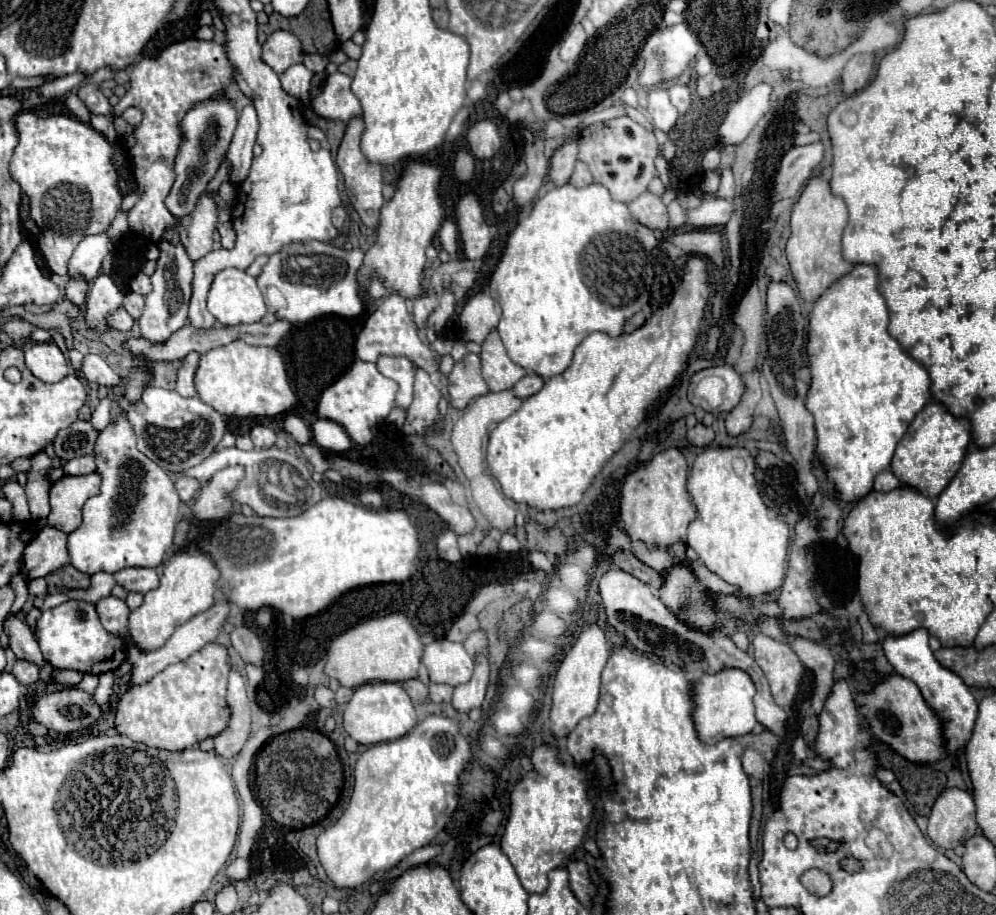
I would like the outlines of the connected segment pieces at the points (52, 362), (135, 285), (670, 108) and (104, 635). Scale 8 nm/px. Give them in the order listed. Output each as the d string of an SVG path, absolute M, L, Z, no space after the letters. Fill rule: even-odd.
M35 342L25 346L25 364L31 370L31 374L43 382L59 382L71 372L67 358L55 342Z
M139 272L133 280L131 280L131 290L141 294L141 296L147 296L151 292L151 278L143 272Z
M653 86L649 90L649 104L647 104L647 112L653 120L653 124L663 130L669 132L675 126L677 120L677 108L671 104L669 94L665 88L661 86Z
M69 600L51 610L45 610L37 620L35 640L39 642L45 660L57 670L77 670L81 674L103 674L103 672L117 670L119 664L127 660L125 638L111 634L101 626L95 606L91 602ZM77 610L85 612L85 622L77 620L75 616Z

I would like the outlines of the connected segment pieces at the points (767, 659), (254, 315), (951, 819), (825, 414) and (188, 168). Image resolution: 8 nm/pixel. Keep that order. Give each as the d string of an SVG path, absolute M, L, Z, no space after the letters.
M757 634L753 638L753 656L769 680L775 702L781 708L791 708L797 702L799 684L805 674L805 666L791 644Z
M221 270L207 296L209 312L223 326L261 322L267 306L253 276L243 270Z
M947 788L933 804L927 834L941 848L965 844L977 832L975 804L969 792Z
M855 264L849 274L835 280L821 294L809 318L807 354L811 360L811 394L807 396L807 408L815 416L817 456L829 468L827 476L835 482L845 502L859 500L871 490L873 478L889 466L911 420L931 400L929 372L887 332L887 304L877 286L877 268L873 264Z
M225 96L201 102L199 106L189 110L187 116L183 118L181 128L185 132L183 134L185 138L179 148L177 160L175 160L177 180L175 180L171 194L167 198L167 208L171 210L171 214L175 214L175 218L183 218L195 208L199 194L207 188L209 180L215 176L215 170L231 144L235 126L237 126L237 114L233 110L231 100Z

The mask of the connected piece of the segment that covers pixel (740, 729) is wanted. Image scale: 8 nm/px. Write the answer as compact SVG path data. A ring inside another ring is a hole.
M723 668L715 674L703 674L695 686L695 728L703 742L719 742L721 736L743 736L753 730L755 720L755 682L745 670Z

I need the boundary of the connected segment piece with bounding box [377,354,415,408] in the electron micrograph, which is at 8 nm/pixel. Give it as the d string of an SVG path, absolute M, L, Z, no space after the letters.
M381 356L377 360L377 370L387 376L393 378L399 384L399 392L397 392L397 406L409 408L411 400L413 400L413 374L415 374L415 366L411 360L403 358L403 356Z

